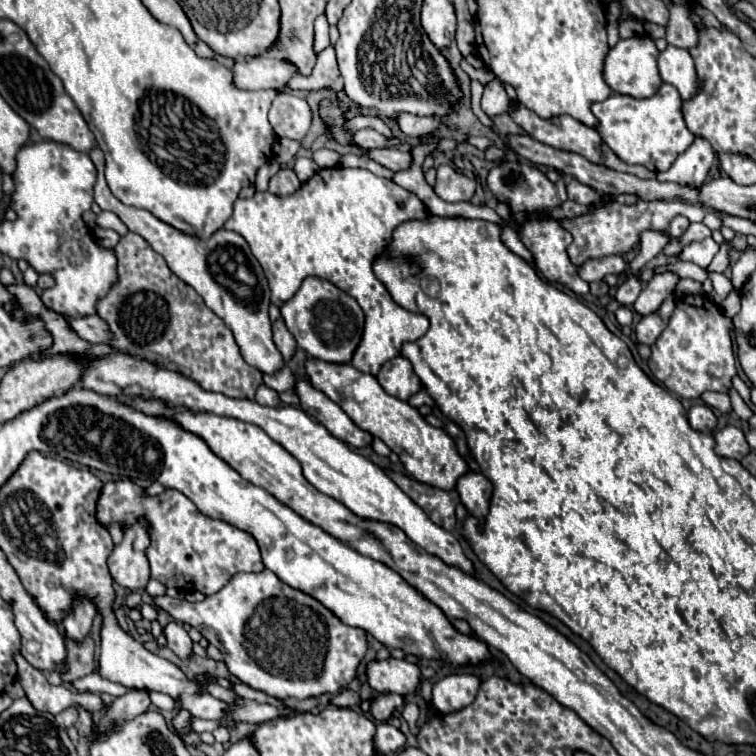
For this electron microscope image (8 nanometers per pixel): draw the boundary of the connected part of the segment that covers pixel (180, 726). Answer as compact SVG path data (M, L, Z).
M179 710L179 714L177 714L175 720L173 720L173 726L175 726L175 730L177 730L179 736L185 736L185 734L187 734L187 730L189 730L189 720L191 720L191 714L189 714L187 710Z

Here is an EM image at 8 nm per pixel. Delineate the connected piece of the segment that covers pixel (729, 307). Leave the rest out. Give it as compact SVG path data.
M731 292L731 294L721 302L721 308L723 308L723 314L725 314L725 316L733 318L733 316L737 314L737 310L741 308L741 304L739 304L739 294L737 294L737 292Z

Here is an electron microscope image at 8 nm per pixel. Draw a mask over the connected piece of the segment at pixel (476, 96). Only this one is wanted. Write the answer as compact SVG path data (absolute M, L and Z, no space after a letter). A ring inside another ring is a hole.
M471 81L471 107L473 113L476 117L483 122L483 124L487 124L487 126L493 126L493 120L489 118L489 116L485 116L483 114L483 110L480 106L481 97L484 91L484 86L478 81Z

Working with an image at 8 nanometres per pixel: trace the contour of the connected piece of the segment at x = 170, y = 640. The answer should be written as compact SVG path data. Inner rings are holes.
M171 622L165 626L165 636L167 636L167 648L171 648L181 660L187 660L193 656L193 640L189 638L187 630L177 624L177 622Z

